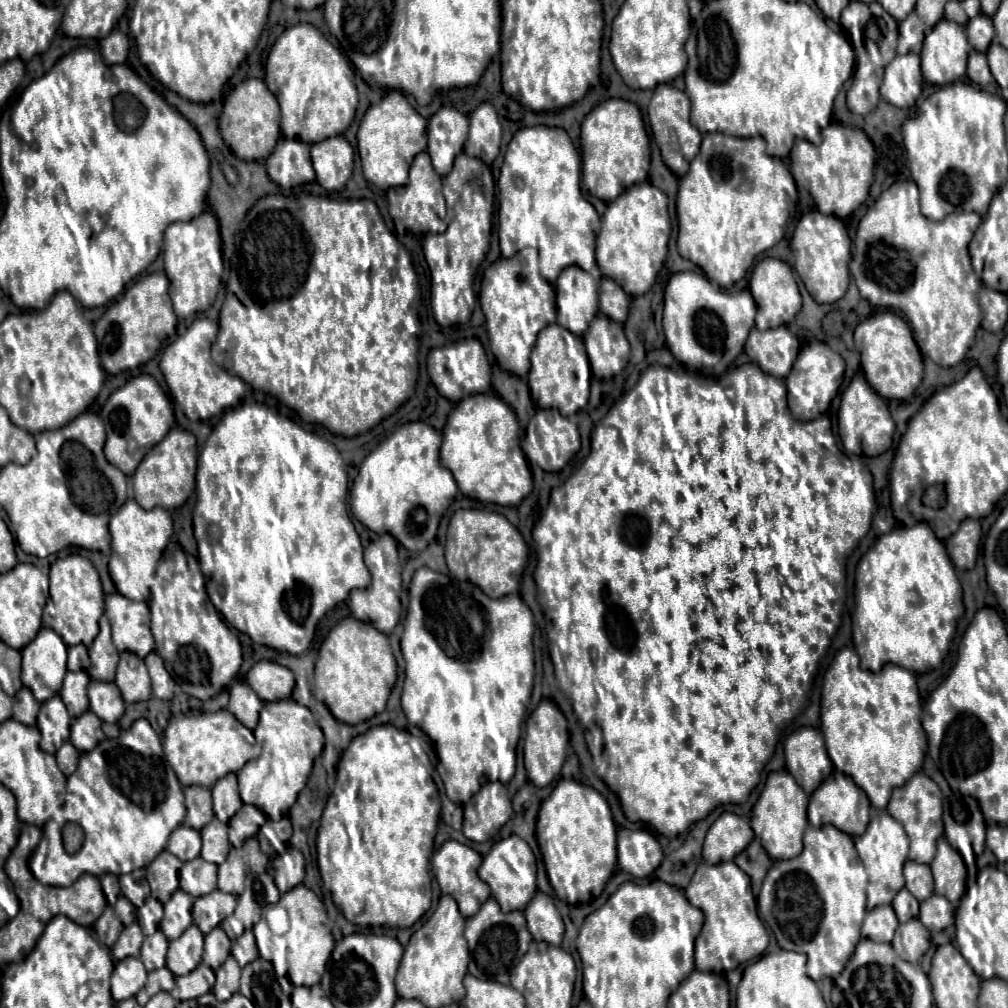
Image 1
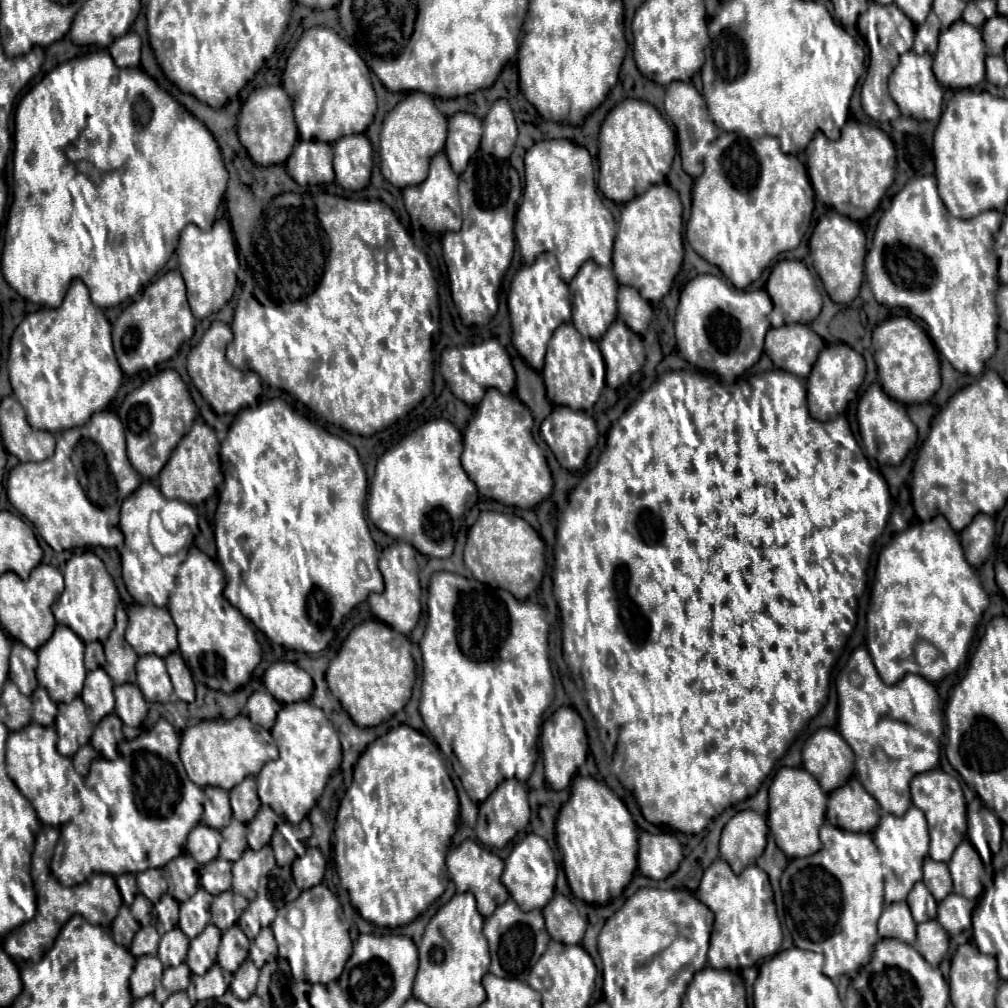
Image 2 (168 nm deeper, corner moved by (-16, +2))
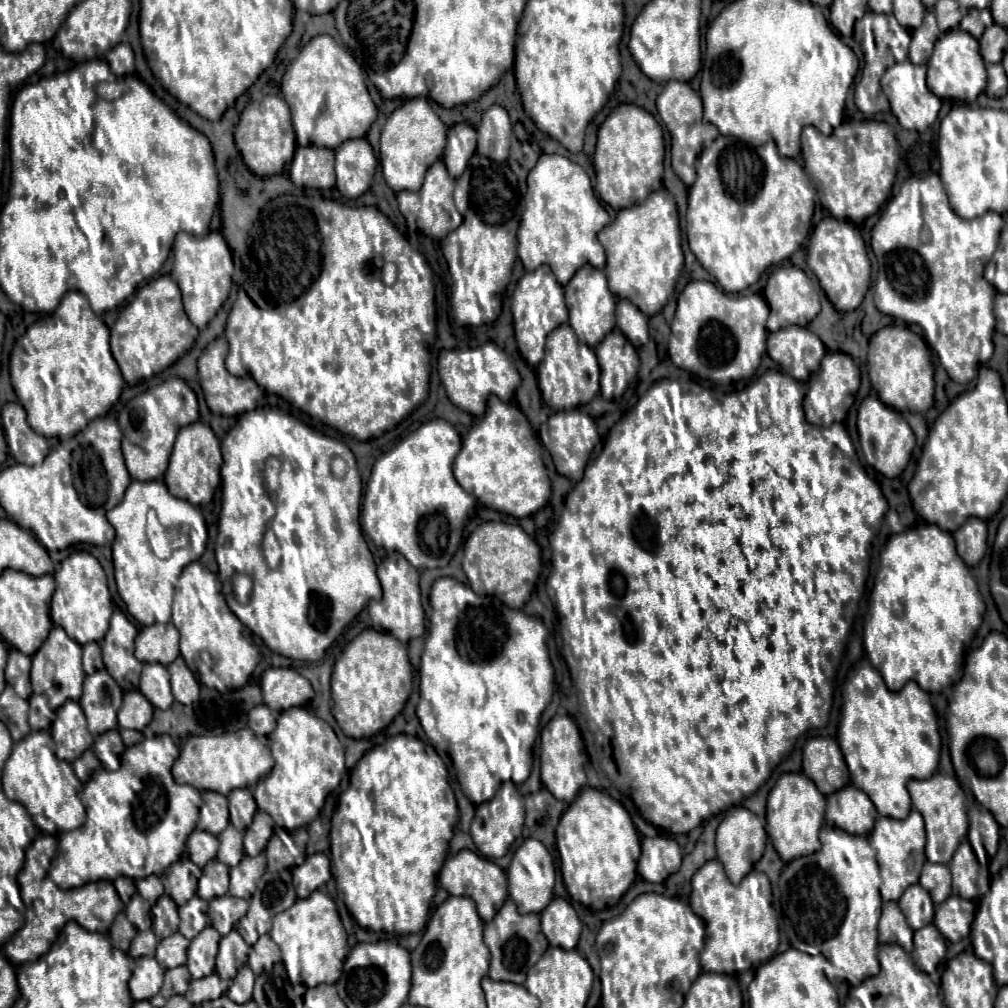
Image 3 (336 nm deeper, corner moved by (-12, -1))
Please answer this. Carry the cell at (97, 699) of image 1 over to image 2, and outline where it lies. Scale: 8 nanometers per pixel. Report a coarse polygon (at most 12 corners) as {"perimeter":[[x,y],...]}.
{"perimeter":[[116,685],[114,713],[122,723],[140,727],[148,713],[142,691]]}

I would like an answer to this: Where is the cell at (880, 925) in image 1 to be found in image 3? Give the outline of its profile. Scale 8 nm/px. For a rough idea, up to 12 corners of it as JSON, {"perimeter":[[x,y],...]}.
{"perimeter":[[886,902],[878,924],[882,944],[912,952],[912,928],[896,902]]}

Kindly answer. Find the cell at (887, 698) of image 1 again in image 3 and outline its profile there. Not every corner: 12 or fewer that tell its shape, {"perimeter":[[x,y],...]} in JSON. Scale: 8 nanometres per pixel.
{"perimeter":[[858,664],[844,686],[838,744],[878,814],[912,808],[940,734],[916,682],[890,692]]}

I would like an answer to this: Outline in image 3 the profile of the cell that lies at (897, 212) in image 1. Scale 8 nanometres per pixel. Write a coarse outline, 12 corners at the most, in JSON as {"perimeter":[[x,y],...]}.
{"perimeter":[[908,178],[872,230],[876,308],[954,382],[994,352],[1004,220]]}

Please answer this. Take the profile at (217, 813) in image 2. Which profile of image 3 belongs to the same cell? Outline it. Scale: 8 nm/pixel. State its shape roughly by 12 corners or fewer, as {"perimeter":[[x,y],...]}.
{"perimeter":[[202,792],[198,830],[218,836],[228,820],[228,798]]}

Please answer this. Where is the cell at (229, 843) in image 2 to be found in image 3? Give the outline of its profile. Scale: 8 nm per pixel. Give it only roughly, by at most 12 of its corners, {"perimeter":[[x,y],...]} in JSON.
{"perimeter":[[232,824],[218,836],[218,860],[236,866],[242,856],[242,832]]}

